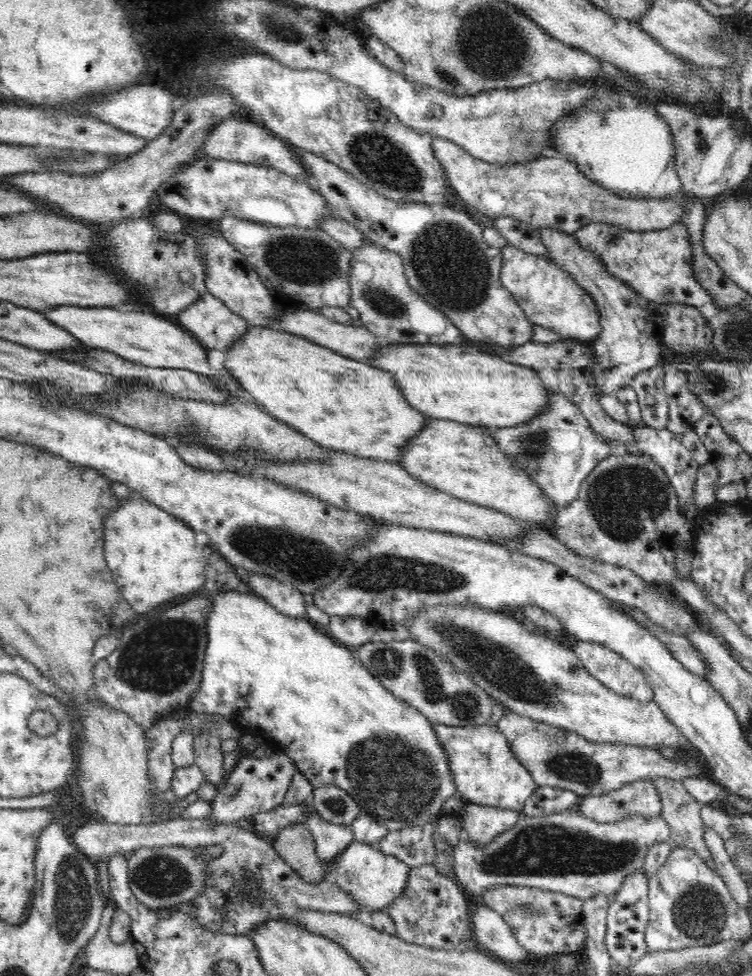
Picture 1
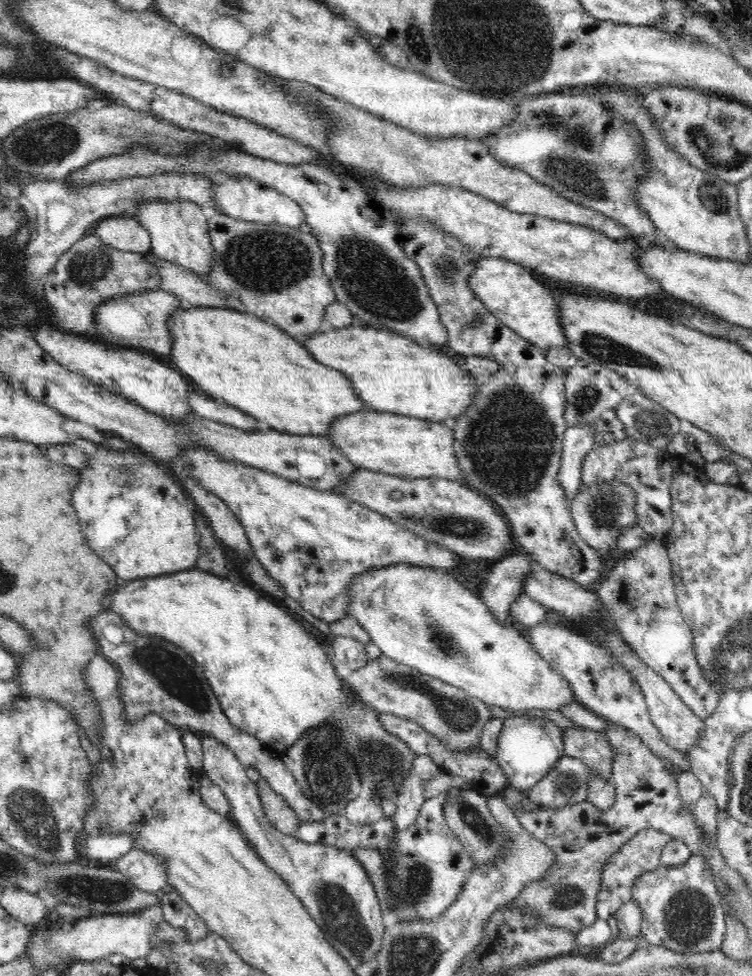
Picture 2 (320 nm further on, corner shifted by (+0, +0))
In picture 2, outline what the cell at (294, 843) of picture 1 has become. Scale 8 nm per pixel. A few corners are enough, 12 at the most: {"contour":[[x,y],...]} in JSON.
{"contour":[[261,778],[258,784],[264,814],[276,830],[294,834],[299,816]]}

